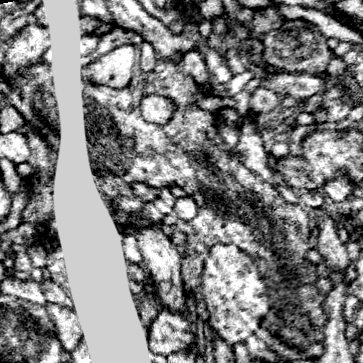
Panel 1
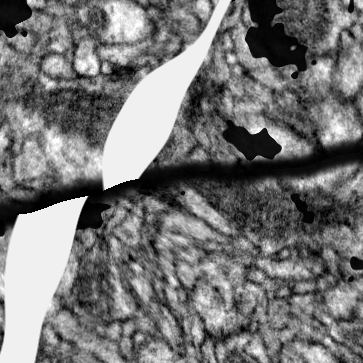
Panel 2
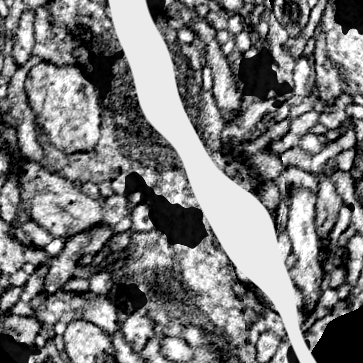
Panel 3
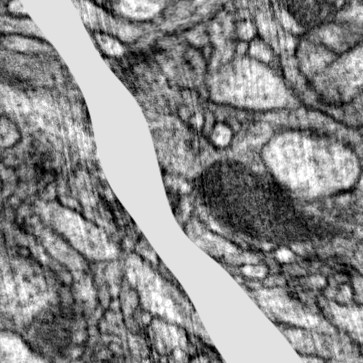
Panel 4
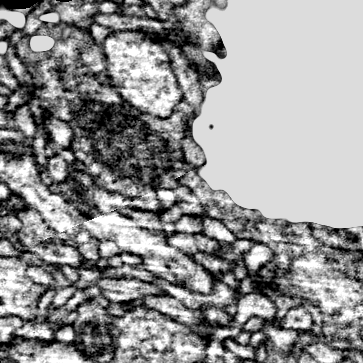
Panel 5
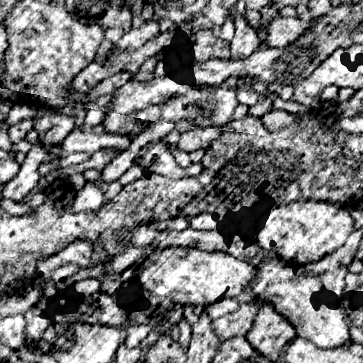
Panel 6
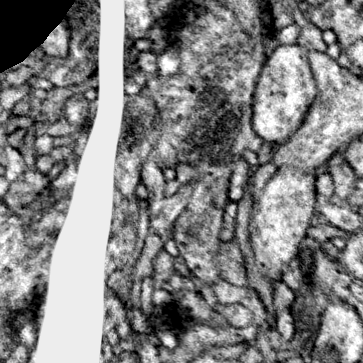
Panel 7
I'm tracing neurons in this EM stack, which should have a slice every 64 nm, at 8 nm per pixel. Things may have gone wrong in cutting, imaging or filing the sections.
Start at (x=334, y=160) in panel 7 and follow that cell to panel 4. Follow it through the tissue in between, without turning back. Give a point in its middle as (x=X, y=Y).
(x=267, y=27)

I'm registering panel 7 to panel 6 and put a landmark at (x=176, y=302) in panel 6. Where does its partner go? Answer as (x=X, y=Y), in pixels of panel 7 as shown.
(x=306, y=234)

